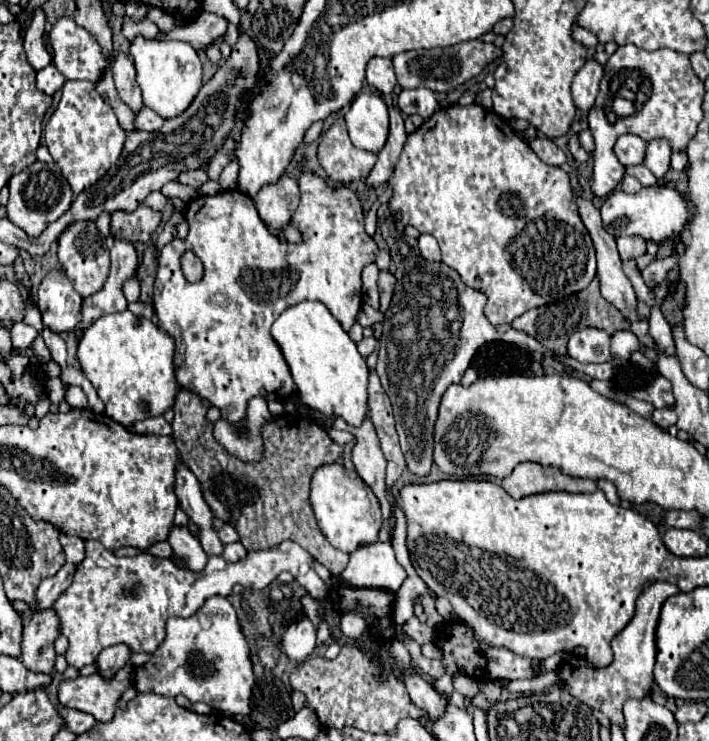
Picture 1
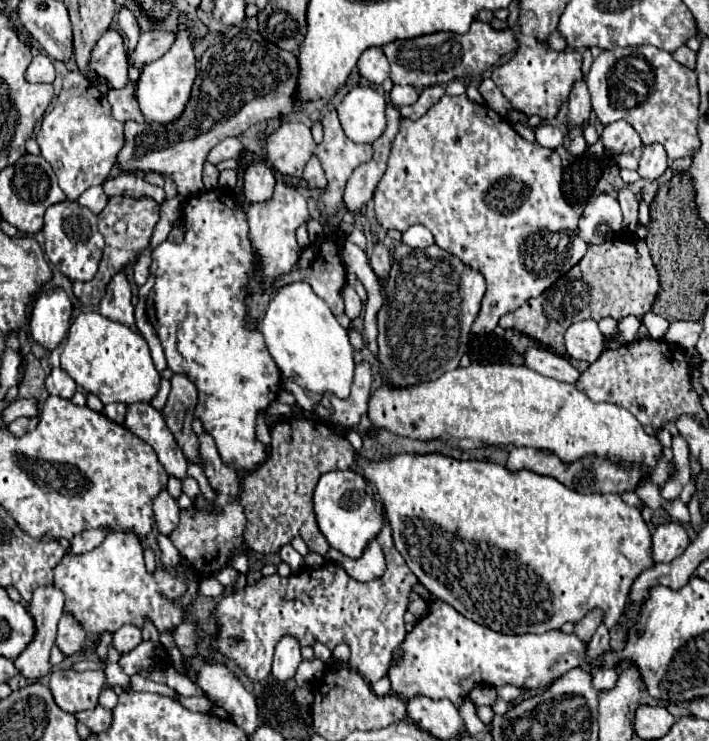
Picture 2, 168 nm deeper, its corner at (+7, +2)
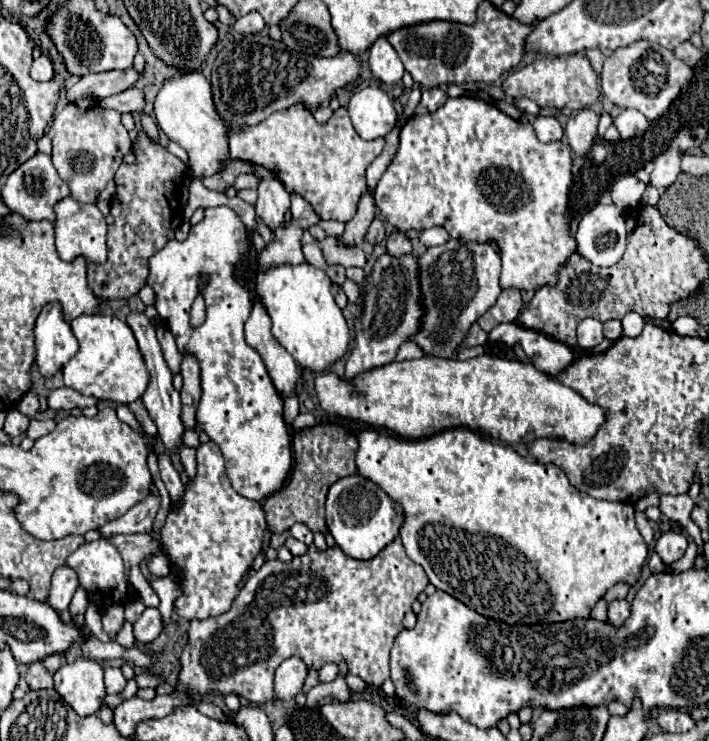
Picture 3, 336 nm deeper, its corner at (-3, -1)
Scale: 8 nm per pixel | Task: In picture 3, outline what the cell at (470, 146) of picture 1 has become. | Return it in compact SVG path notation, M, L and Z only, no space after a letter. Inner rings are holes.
M460 96L460 98L448 98L446 104L442 108L438 108L432 114L424 114L424 116L410 116L406 120L406 124L400 130L400 146L398 152L394 156L394 160L390 162L390 166L386 168L386 172L382 174L378 186L376 186L376 208L380 208L380 212L384 214L384 218L394 226L394 228L402 228L402 230L426 230L430 228L430 224L442 226L450 232L452 238L462 240L462 242L470 242L470 240L478 240L478 242L486 242L486 240L494 240L500 246L500 256L502 256L502 280L500 286L502 288L520 288L520 290L534 290L546 284L554 284L554 280L558 280L558 268L568 260L568 256L576 250L574 238L570 234L570 218L568 218L568 188L572 184L572 156L570 156L570 146L556 140L556 142L540 142L534 134L534 128L530 122L520 122L510 118L508 114L504 114L500 108L496 108L494 104L488 104L480 98L470 98L470 96Z

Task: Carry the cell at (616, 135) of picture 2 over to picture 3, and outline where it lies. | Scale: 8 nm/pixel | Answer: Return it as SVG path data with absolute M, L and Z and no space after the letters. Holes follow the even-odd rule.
M626 108L626 110L620 110L620 114L614 118L614 126L618 128L620 138L628 140L628 138L644 134L648 130L650 122L648 122L648 118L642 112Z

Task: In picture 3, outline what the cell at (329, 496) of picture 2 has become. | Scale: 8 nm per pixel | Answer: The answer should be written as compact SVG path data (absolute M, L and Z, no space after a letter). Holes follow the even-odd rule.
M360 474L340 478L330 486L326 498L326 524L334 536L338 548L356 560L370 560L382 548L386 548L396 536L404 522L404 510L398 502L376 486L372 480L362 478Z

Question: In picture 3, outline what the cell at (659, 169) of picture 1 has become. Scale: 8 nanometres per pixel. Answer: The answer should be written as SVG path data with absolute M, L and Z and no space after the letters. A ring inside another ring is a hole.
M670 146L660 156L654 158L654 170L650 174L650 184L664 190L680 174L680 152L676 146Z

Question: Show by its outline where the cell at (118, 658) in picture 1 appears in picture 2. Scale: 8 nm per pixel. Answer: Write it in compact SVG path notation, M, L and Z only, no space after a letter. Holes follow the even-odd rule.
M124 625L124 627L120 627L120 629L114 633L112 647L114 647L120 655L126 655L126 653L130 653L140 641L142 641L142 631L136 629L134 625Z

